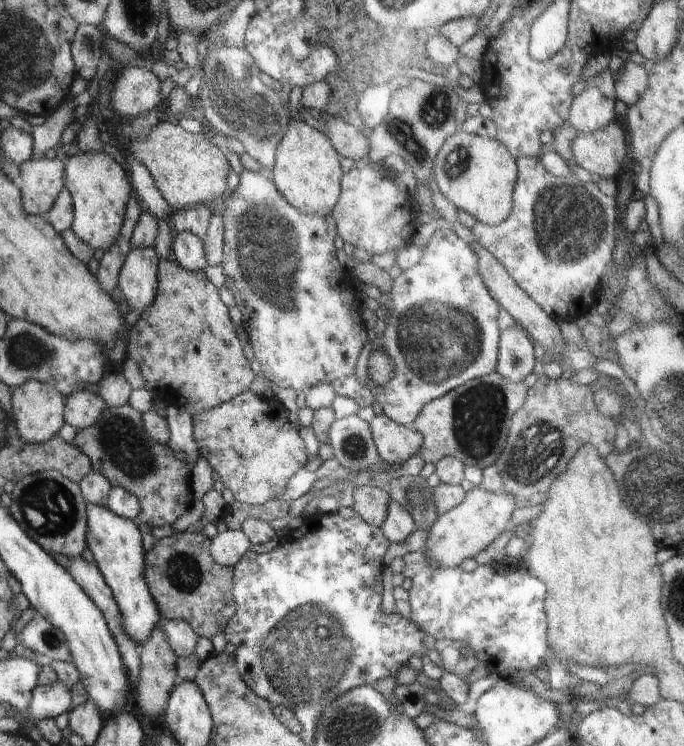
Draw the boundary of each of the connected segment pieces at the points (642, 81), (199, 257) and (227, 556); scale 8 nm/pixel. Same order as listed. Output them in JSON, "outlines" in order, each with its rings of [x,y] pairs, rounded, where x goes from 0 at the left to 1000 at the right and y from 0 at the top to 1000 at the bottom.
{"outlines":[[[[920,79],[909,91],[896,99],[901,133],[909,134],[915,142],[927,142],[944,123],[946,92]]],[[[259,311],[253,315],[250,332],[259,353],[272,362],[297,362],[306,355],[297,331],[297,323],[279,311]]],[[[333,709],[308,724],[307,741],[319,757],[342,763],[365,733],[365,724],[352,709]]]]}

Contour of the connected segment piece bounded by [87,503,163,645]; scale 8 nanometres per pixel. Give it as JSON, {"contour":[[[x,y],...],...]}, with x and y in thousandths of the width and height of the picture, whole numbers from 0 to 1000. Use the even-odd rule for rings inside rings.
{"contour":[[[127,676],[127,735],[135,737],[137,755],[146,764],[155,784],[161,788],[162,796],[168,802],[177,824],[177,845],[196,862],[208,865],[218,855],[218,851],[230,842],[238,830],[231,819],[225,802],[219,798],[212,773],[212,737],[209,721],[203,710],[202,700],[165,689],[152,677]]]}

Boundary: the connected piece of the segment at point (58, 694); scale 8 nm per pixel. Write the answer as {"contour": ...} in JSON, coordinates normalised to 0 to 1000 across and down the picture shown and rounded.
{"contour":[[[86,913],[75,920],[54,918],[47,925],[41,956],[50,969],[70,964],[80,964],[98,956],[104,946],[102,924],[96,924]]]}

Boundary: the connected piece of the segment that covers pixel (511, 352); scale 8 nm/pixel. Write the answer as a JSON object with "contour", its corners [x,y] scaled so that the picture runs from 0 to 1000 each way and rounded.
{"contour":[[[757,434],[732,445],[724,499],[743,513],[760,513],[779,500],[779,457]]]}

